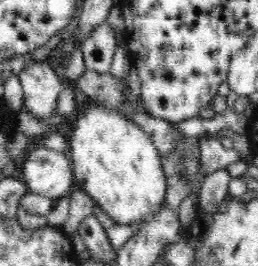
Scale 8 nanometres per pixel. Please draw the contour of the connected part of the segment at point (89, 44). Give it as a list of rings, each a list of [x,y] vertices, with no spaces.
[[[104,19],[104,23],[97,25],[84,42],[81,43],[86,69],[100,74],[108,74],[118,42],[113,29]]]

